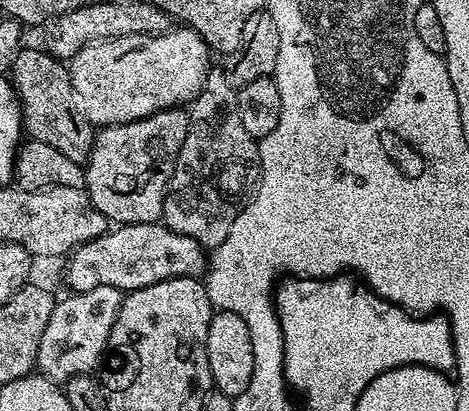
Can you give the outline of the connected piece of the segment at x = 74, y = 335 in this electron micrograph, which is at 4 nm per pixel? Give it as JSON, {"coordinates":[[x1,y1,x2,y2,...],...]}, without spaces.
{"coordinates":[[96,286,96,290,84,290,66,294,59,299,52,310,52,318,48,318,48,326,44,330,44,338,40,338,40,350,38,351,37,371,41,375,55,382,65,382,73,376,84,376,93,373,94,367,99,367,106,351,106,343,112,334,112,326,118,317,118,311,122,305,124,293,112,286]]}

